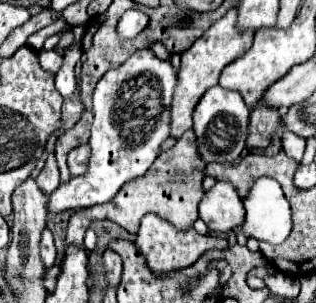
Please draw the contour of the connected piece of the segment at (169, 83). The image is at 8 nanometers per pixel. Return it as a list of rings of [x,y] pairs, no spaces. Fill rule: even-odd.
[[[149,48],[137,50],[127,62],[109,70],[97,82],[93,92],[93,126],[91,126],[91,158],[87,172],[71,176],[49,194],[49,214],[63,210],[79,210],[95,204],[105,204],[115,198],[121,186],[137,176],[143,176],[161,152],[161,144],[171,134],[171,100],[177,86],[177,72],[171,62],[159,60]],[[99,100],[115,100],[95,104]]]

